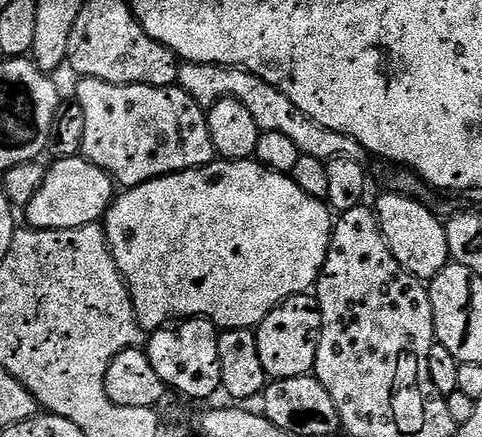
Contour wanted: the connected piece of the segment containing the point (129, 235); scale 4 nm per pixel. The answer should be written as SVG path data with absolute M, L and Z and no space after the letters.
M215 159L203 169L185 169L182 173L170 173L166 177L157 177L135 189L119 192L113 205L106 212L104 228L106 241L110 244L110 254L130 288L130 298L138 316L138 324L143 330L153 331L177 322L179 319L204 317L211 321L219 330L223 329L254 329L277 307L281 301L297 293L310 293L317 286L318 276L328 255L330 236L334 234L335 218L332 210L323 198L308 195L294 182L293 176L277 173L264 167L257 159L249 161L227 161Z

